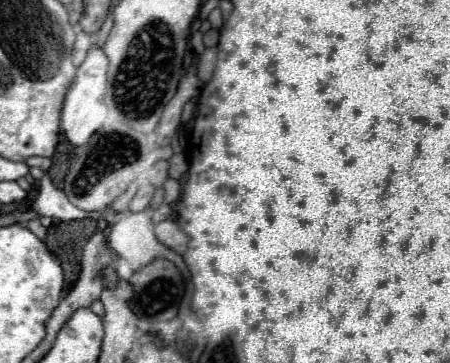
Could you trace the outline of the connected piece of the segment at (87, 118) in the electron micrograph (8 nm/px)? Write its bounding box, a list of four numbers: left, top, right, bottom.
[61,47,111,147]

